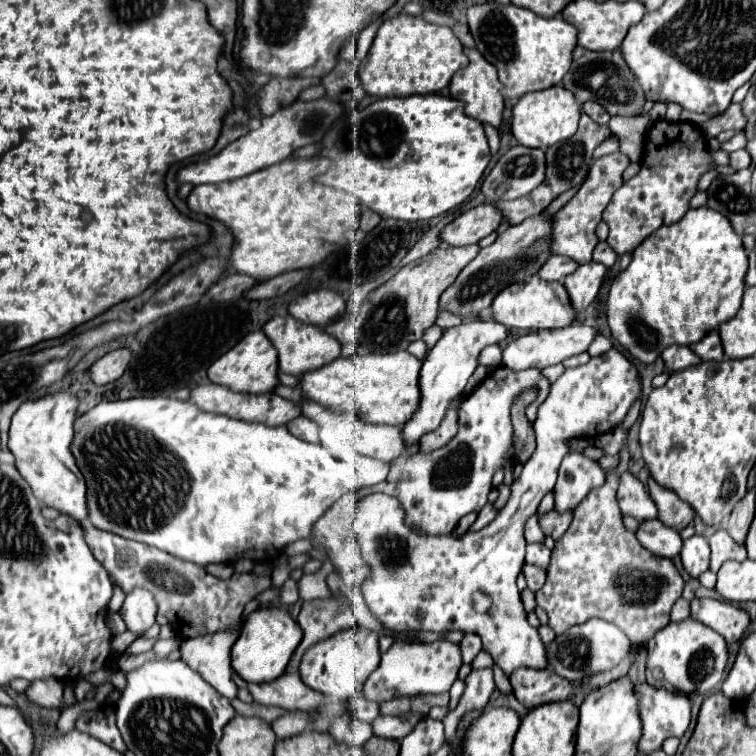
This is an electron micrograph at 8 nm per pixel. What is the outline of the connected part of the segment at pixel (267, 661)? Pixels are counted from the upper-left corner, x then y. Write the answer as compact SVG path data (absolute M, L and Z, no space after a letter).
M268 606L250 612L232 646L232 668L246 682L272 682L284 674L296 646L302 640L302 628L284 608Z

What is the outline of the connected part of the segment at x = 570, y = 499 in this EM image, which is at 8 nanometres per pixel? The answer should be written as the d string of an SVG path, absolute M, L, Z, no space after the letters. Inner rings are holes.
M570 452L560 464L558 482L554 486L554 510L574 510L592 488L604 484L604 476L606 472L596 460L586 458L582 452Z

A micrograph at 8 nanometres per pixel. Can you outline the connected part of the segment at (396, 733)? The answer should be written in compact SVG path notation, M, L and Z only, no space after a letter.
M404 714L404 716L378 716L372 726L376 736L386 736L394 740L402 740L416 722L420 722L424 714Z

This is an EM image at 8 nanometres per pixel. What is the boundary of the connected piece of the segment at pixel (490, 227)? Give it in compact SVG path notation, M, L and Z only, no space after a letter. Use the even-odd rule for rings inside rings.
M480 204L458 216L452 224L442 230L442 240L450 246L468 246L480 242L484 236L494 232L504 216L494 204Z

